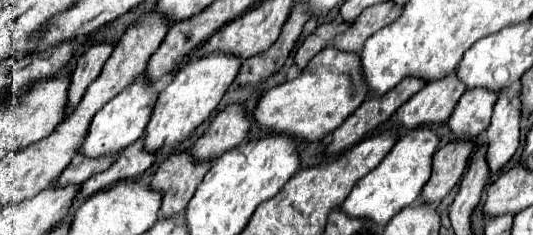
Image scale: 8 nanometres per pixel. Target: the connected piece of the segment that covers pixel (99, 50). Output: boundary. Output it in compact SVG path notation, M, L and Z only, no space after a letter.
M99 42L89 46L77 60L77 68L73 72L71 78L71 86L69 86L69 106L67 106L67 114L71 114L75 110L75 106L79 104L81 96L85 94L87 86L99 76L103 64L107 62L107 58L111 56L113 44L111 42Z

